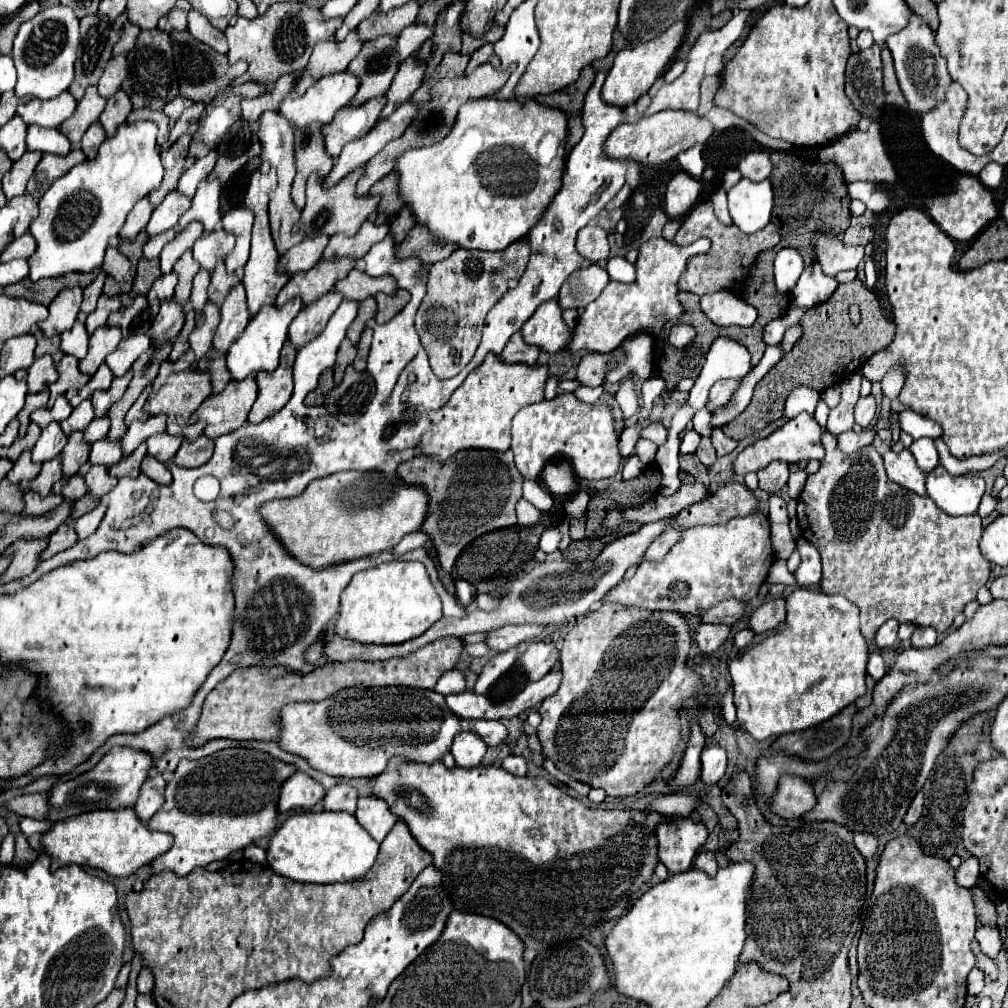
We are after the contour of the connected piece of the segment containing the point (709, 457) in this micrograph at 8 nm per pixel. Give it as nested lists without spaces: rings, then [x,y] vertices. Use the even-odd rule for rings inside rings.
[[[703,437],[701,439],[701,445],[699,445],[699,449],[697,449],[697,457],[701,459],[701,463],[703,465],[713,465],[713,461],[715,461],[715,451],[713,451],[713,445],[711,445],[711,441],[707,439],[707,437]]]

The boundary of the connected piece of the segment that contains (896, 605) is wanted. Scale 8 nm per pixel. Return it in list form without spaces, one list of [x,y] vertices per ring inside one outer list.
[[[831,433],[823,435],[823,445],[827,453],[821,461],[821,469],[807,477],[807,485],[797,499],[801,533],[817,547],[823,559],[821,593],[845,595],[859,607],[863,637],[867,641],[875,639],[879,625],[887,619],[945,631],[955,615],[963,613],[965,605],[975,599],[977,591],[989,579],[991,563],[979,551],[979,535],[983,531],[981,517],[977,513],[951,517],[939,511],[929,497],[919,497],[889,481],[883,459],[873,445],[867,445],[853,455],[843,455]]]

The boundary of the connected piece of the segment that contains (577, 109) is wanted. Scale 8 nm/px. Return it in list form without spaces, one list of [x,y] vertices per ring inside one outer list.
[[[585,67],[579,75],[579,79],[569,85],[565,91],[555,91],[551,95],[537,95],[535,101],[547,107],[555,107],[561,109],[567,115],[569,121],[569,131],[567,131],[567,145],[565,145],[565,157],[569,155],[571,147],[577,145],[577,141],[583,137],[583,125],[581,125],[581,107],[583,107],[583,99],[587,89],[591,87],[595,79],[595,71],[593,67]]]

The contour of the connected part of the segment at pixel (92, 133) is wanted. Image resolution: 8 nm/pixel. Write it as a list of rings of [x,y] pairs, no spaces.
[[[93,123],[93,125],[87,129],[87,133],[83,135],[79,147],[81,147],[83,153],[87,155],[87,159],[93,159],[93,157],[97,155],[97,149],[99,149],[99,145],[101,145],[103,141],[105,141],[105,131],[103,131],[103,127],[101,127],[99,123]]]

